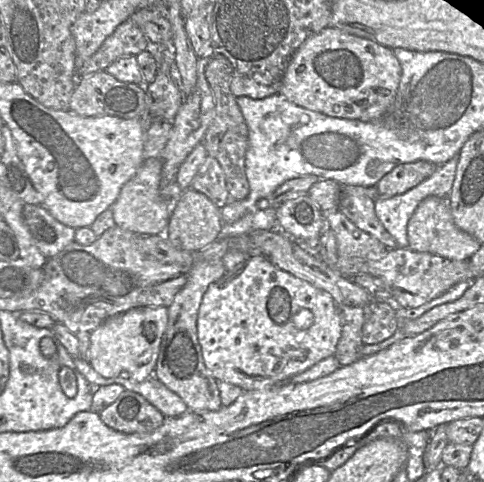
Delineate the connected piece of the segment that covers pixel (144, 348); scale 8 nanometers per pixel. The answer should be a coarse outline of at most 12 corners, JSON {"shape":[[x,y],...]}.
{"shape":[[162,306],[134,308],[91,333],[88,363],[104,378],[155,370]]}

